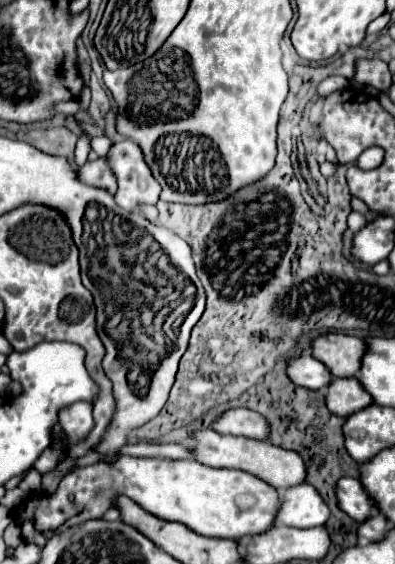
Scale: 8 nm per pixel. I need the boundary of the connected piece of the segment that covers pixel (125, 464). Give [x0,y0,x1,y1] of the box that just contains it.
[16,455,280,547]

